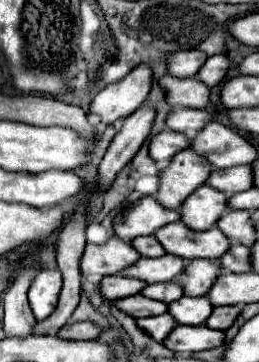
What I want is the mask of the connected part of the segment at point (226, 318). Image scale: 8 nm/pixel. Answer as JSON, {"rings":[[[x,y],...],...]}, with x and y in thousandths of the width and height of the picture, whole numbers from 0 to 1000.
{"rings":[[[830,848],[815,876],[807,876],[807,887],[799,887],[799,903],[846,909],[846,914],[876,914],[907,892],[923,865],[931,865],[923,848]]]}

